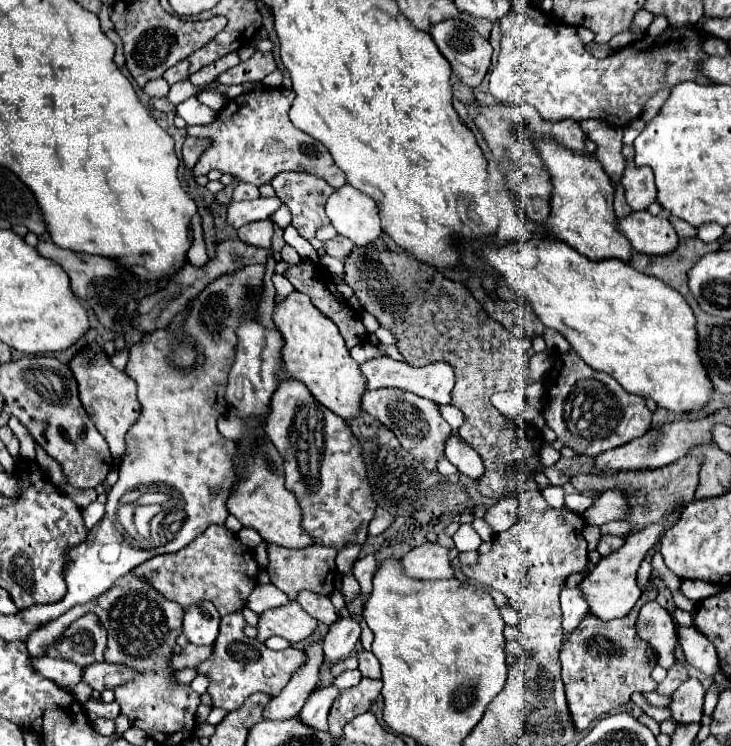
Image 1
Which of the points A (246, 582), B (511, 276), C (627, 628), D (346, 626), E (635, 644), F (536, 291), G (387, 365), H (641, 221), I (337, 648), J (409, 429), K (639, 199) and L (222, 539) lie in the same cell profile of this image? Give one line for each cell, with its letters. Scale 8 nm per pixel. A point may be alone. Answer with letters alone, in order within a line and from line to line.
A L
B F
C E
D I
G
H
J
K

